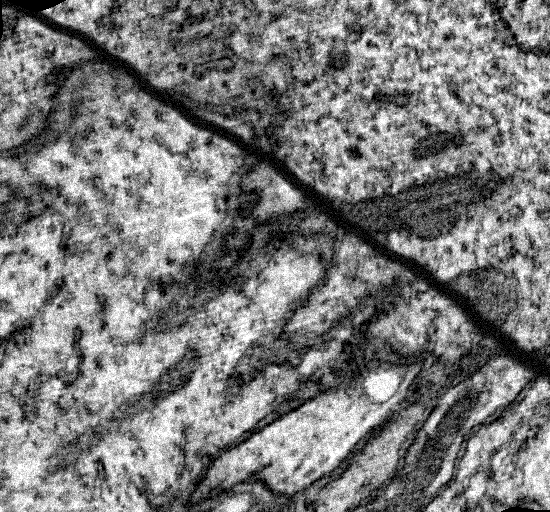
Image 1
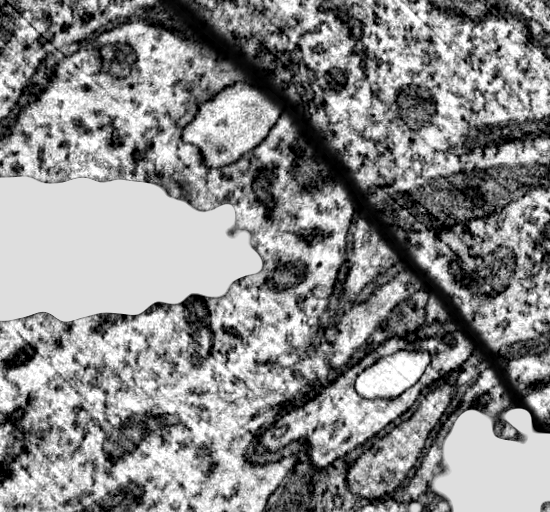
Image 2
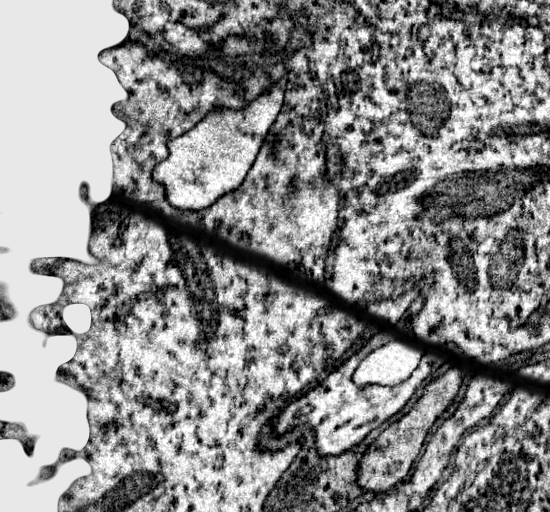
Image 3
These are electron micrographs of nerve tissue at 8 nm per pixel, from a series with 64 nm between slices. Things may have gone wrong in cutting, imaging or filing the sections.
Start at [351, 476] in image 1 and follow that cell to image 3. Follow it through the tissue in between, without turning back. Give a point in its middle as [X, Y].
[388, 462]

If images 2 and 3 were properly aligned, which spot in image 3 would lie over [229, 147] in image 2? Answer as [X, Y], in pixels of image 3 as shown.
[204, 184]

